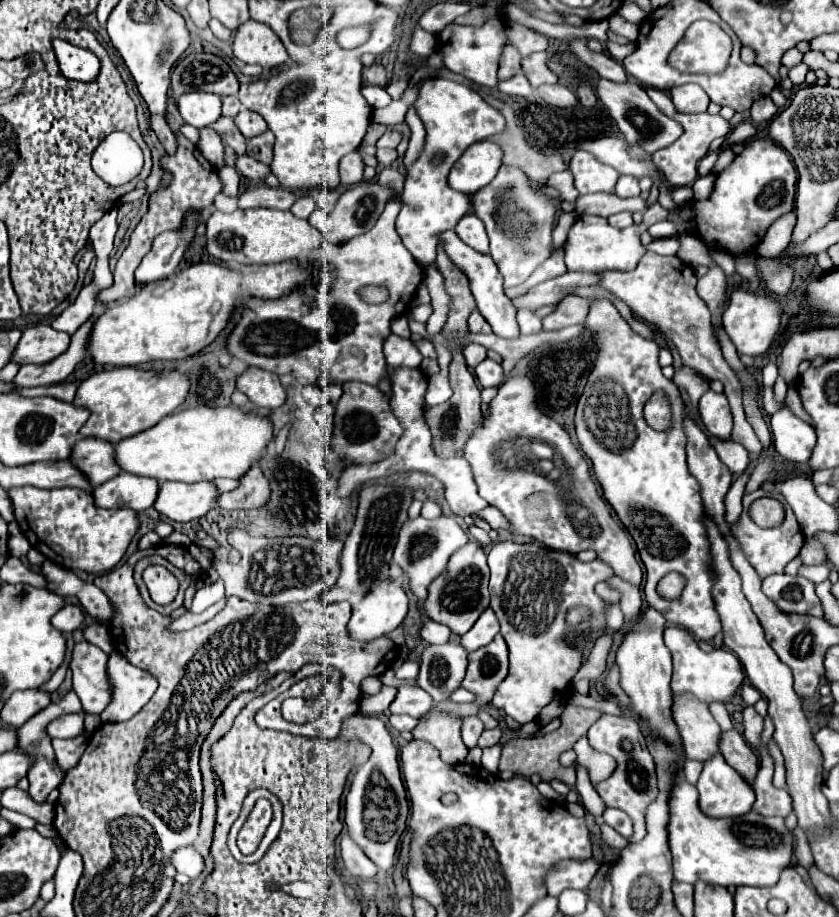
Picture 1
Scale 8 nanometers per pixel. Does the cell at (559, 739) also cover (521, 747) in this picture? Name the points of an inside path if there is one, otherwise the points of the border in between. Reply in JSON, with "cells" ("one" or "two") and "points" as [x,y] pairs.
{"cells":"one","points":[[541,751]]}

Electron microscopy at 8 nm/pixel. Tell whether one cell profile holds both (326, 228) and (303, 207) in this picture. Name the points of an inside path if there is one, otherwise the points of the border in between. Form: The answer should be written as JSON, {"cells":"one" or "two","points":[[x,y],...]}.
{"cells":"two","points":[[307,219],[308,216],[310,216],[310,214],[312,214],[312,212],[314,212],[314,210],[317,207]]}

